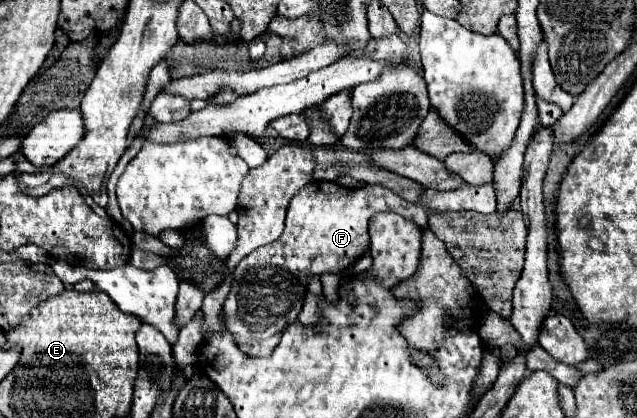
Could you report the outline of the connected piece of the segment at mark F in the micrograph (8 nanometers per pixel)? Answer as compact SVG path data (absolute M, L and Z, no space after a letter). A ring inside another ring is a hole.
M320 181L306 185L290 203L288 215L286 215L286 227L278 241L258 247L250 255L246 255L234 269L232 275L232 289L224 303L224 315L226 315L226 327L230 335L234 337L240 351L244 351L250 357L270 357L272 351L278 345L278 339L282 337L282 331L288 323L294 323L300 309L302 309L302 297L306 293L308 279L312 275L322 273L340 273L346 267L350 267L358 257L364 255L368 249L368 221L380 213L380 211L394 211L406 219L412 219L418 227L426 229L428 223L428 211L460 211L470 209L478 213L494 213L496 211L496 193L494 185L464 185L454 191L432 191L426 189L422 195L422 203L408 203L400 195L392 193L390 189L382 185L366 185L362 189L348 189L334 181Z

